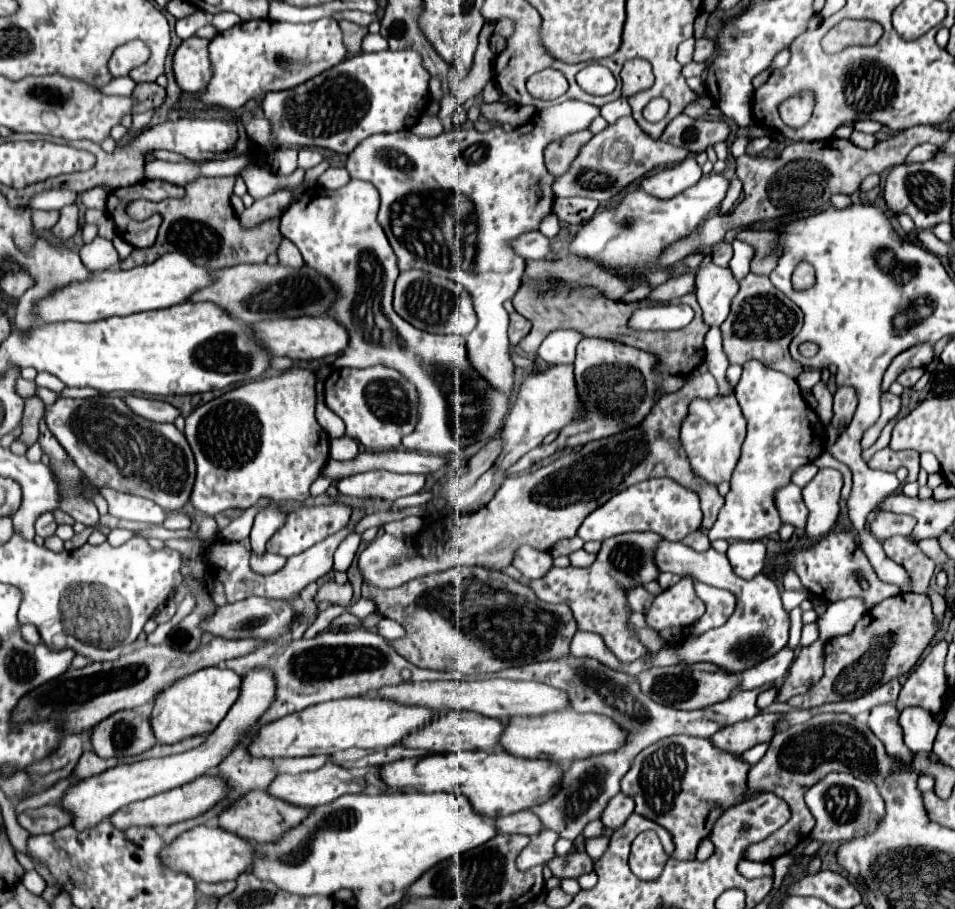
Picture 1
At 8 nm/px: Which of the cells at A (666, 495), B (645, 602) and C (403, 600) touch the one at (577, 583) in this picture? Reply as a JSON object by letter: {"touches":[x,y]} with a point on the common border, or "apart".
{"A":{"touches":[634,531]},"B":{"touches":[626,595]},"C":{"touches":[554,603]}}

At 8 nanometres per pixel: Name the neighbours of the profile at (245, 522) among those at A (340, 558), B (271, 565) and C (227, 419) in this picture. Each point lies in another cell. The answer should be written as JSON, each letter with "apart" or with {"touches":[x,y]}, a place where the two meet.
{"A":"apart","B":"apart","C":{"touches":[255,504]}}

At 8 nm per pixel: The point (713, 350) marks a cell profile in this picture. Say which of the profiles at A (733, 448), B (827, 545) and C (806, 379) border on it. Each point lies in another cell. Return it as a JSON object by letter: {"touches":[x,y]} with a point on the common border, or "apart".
{"A":{"touches":[726,393]},"B":"apart","C":"apart"}

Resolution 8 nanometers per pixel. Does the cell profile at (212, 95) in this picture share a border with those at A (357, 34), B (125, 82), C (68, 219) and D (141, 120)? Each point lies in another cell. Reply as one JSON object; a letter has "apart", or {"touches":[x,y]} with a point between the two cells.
{"A":{"touches":[343,38]},"B":"apart","C":"apart","D":"apart"}

